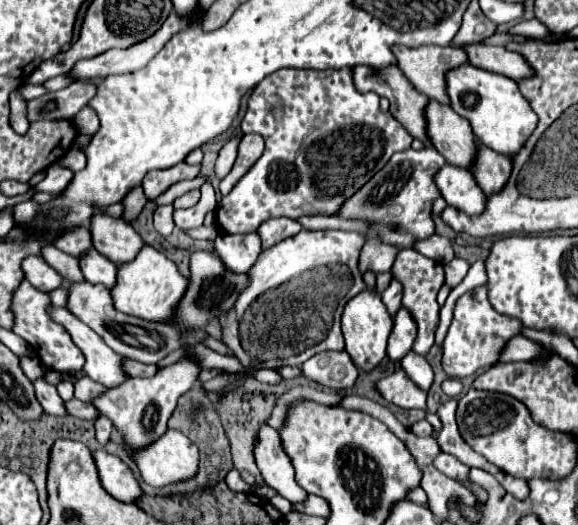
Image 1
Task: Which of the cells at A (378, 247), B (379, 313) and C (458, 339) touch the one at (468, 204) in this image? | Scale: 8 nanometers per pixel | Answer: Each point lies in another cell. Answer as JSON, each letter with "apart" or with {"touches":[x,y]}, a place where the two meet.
{"A":"apart","B":"apart","C":"apart"}

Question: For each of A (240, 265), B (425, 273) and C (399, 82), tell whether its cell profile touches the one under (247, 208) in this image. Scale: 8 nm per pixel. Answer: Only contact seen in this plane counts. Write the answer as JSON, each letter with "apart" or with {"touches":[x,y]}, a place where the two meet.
{"A":{"touches":[237,234]},"B":"apart","C":{"touches":[361,91]}}

